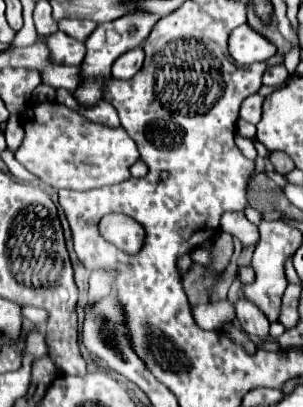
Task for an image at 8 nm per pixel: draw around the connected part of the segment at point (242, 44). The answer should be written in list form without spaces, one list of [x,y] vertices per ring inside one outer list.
[[[248,23],[238,25],[230,33],[230,55],[238,65],[250,65],[256,61],[266,61],[276,53],[276,45],[254,31]]]

